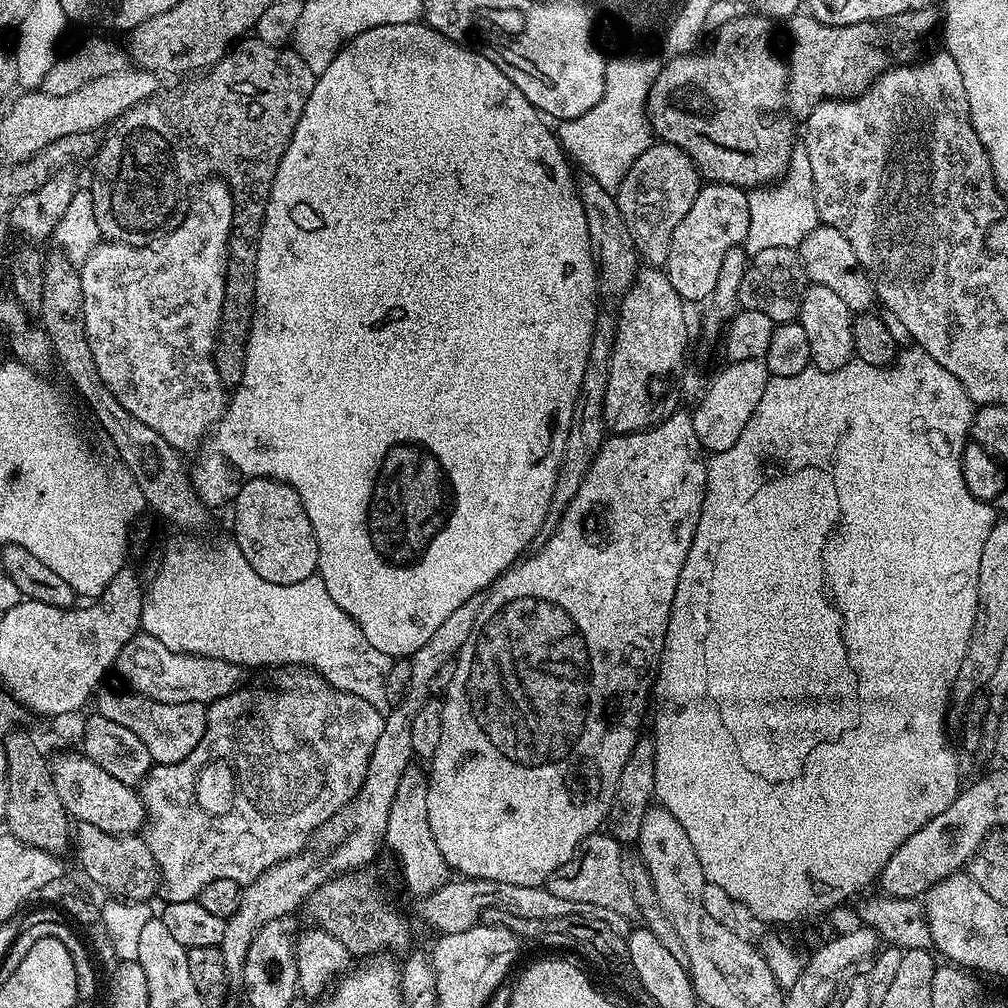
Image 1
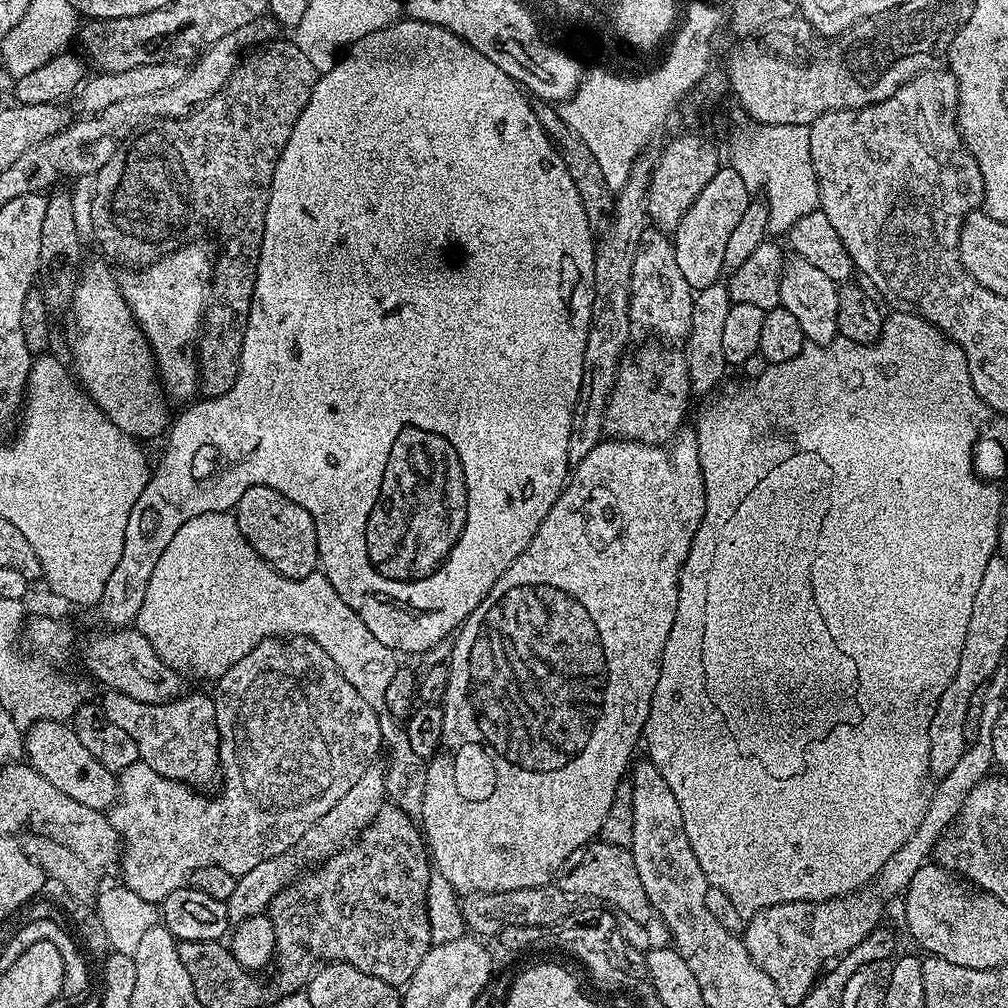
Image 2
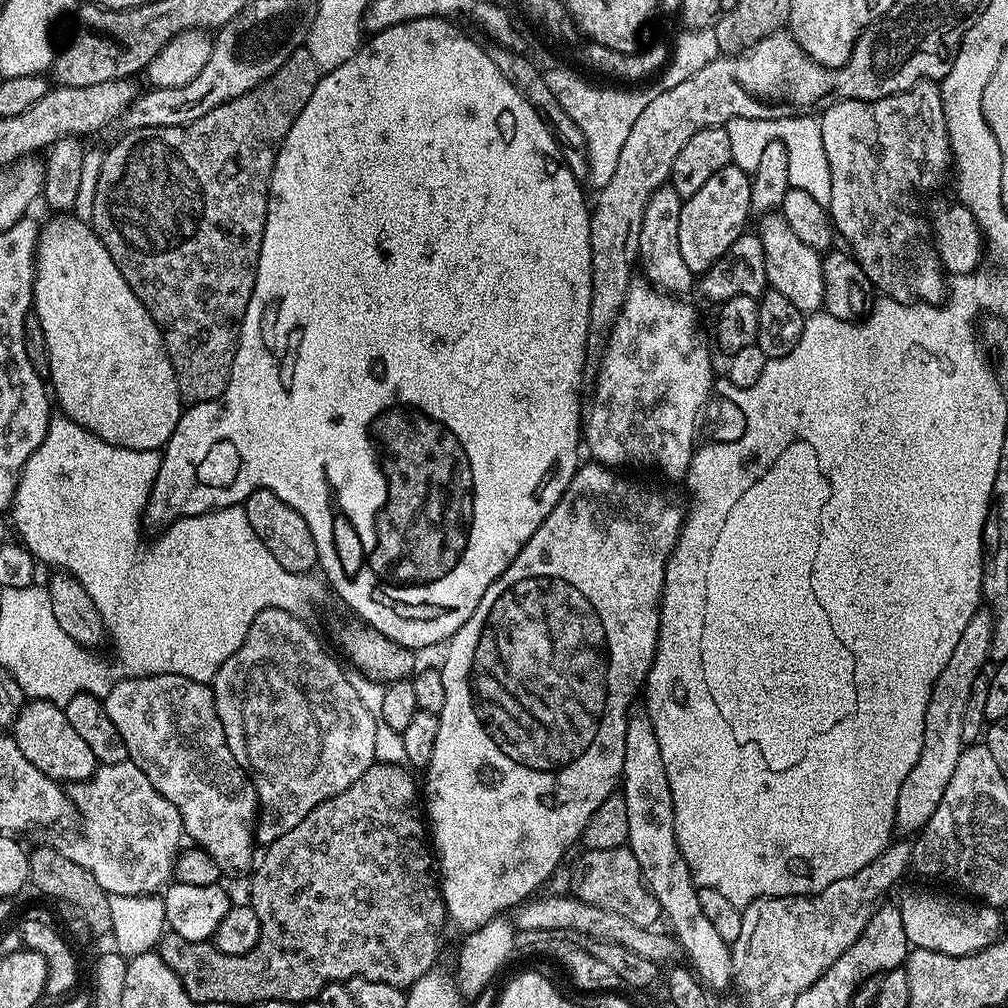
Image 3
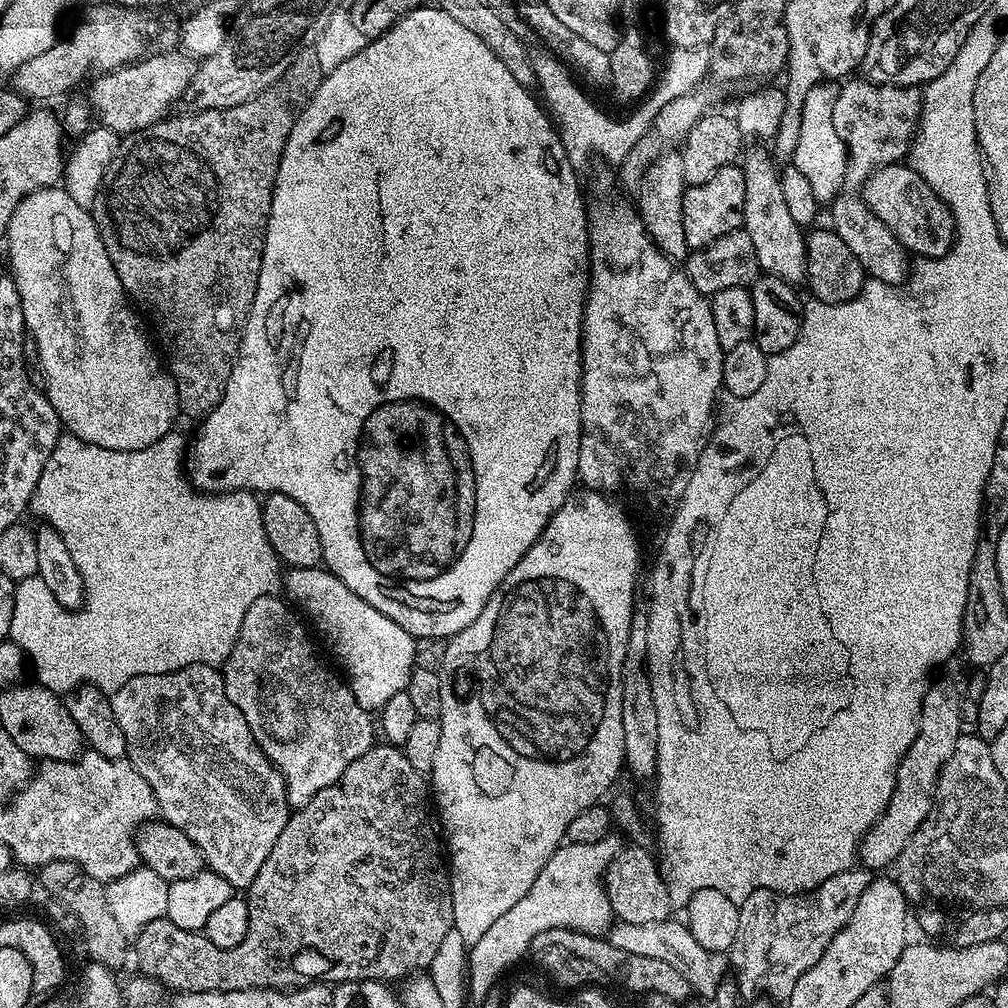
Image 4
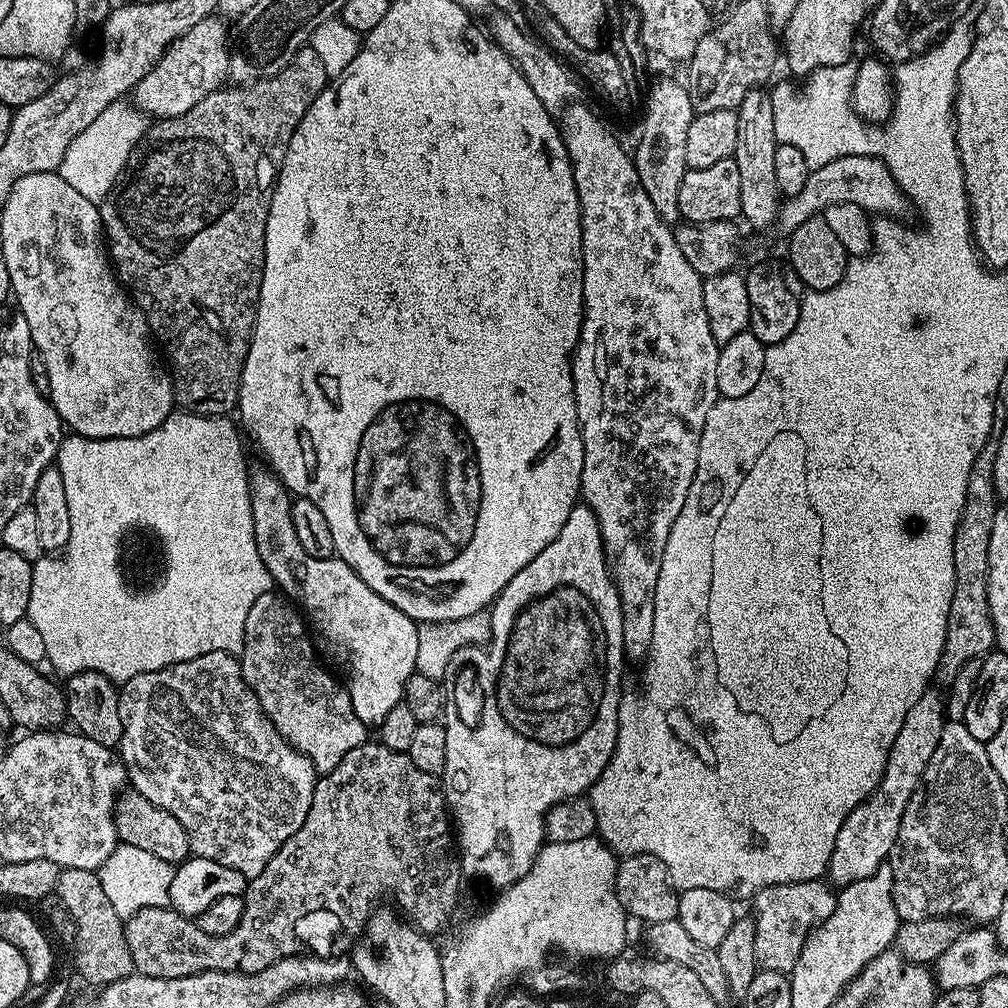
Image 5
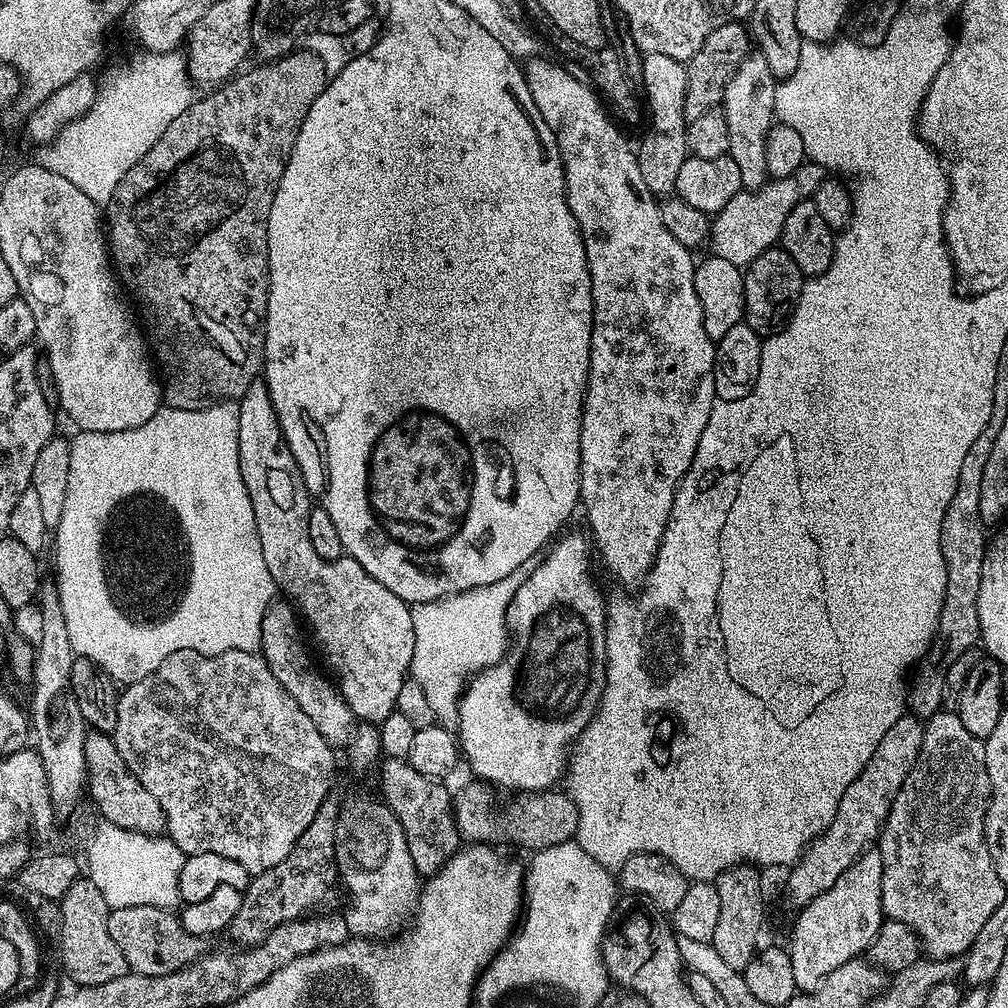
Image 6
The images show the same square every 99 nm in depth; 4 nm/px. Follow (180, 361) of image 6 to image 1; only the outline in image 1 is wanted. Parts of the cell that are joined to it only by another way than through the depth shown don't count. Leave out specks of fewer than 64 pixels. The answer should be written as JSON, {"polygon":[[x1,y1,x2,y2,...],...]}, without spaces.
{"polygon":[[244,38,222,57,211,68,193,75,184,84,184,88,176,88,169,96,157,94,134,106,129,112,120,117,118,123,111,129,108,137,103,137,97,147,92,168,92,185,90,191,94,198,94,218,98,218,98,230,105,241,114,244,148,244,166,232,173,232,188,215,190,197,194,186,209,178,219,178,232,191,232,232,228,236,228,267,224,270,224,305,220,315,220,330,216,334,216,349,214,350,214,366,218,370,218,378,225,386,235,386,242,382,242,374,246,370,246,346,248,335,252,329,252,313,256,307,256,247,260,241,260,225,264,222,266,206,268,205,268,191,272,188,274,174,278,174,278,162,282,162,282,154,286,154,286,146,290,146,290,138,294,138,294,130,298,126,298,118,302,118,302,110,306,110,306,102,316,85,317,73,302,62,302,58,291,47,270,46,266,42,255,38]]}

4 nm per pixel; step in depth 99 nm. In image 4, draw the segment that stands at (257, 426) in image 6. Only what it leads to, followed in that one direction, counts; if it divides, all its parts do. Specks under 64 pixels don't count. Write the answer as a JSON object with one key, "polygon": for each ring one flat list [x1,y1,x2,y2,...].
{"polygon":[[323,566,319,568,289,567,282,576,282,592,297,609,302,608,305,612,303,615,310,624,311,622,314,624,325,646,346,672,346,682,360,706,369,712,378,712,390,698,407,689,410,674,417,663,415,637,403,630,402,626,390,619,388,615,382,614,381,611,375,610,374,606,358,598,358,594,354,594,354,590,346,586,346,582,342,582]]}

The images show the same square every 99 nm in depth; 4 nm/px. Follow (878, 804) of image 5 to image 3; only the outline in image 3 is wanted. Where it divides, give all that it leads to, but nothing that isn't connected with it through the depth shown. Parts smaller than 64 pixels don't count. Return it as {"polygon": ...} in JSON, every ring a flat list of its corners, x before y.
{"polygon":[[981,606,974,618,966,622,966,630,962,630,962,638,958,638,958,646,954,646,954,654,950,654,946,670,942,670,942,674,938,674,938,682,934,682,934,690,926,706,922,754,914,770,910,770,910,774,902,782,902,790,898,790,897,833,919,833,930,822,934,810,938,810,942,794,946,794,946,785,954,775,954,766,958,766,958,758,966,747,962,742,962,714,966,714,966,702,970,698,974,682,985,671,984,663,989,663,991,641,992,614,987,607]]}

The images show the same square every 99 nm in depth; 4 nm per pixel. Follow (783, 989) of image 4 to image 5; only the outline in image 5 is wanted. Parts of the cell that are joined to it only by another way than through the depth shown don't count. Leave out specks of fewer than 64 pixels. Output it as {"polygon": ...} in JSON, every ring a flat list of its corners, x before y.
{"polygon":[[821,879,775,884,757,892,752,900,757,965,765,970,790,972,805,944,805,938,836,909,836,897,837,893,831,885]]}

